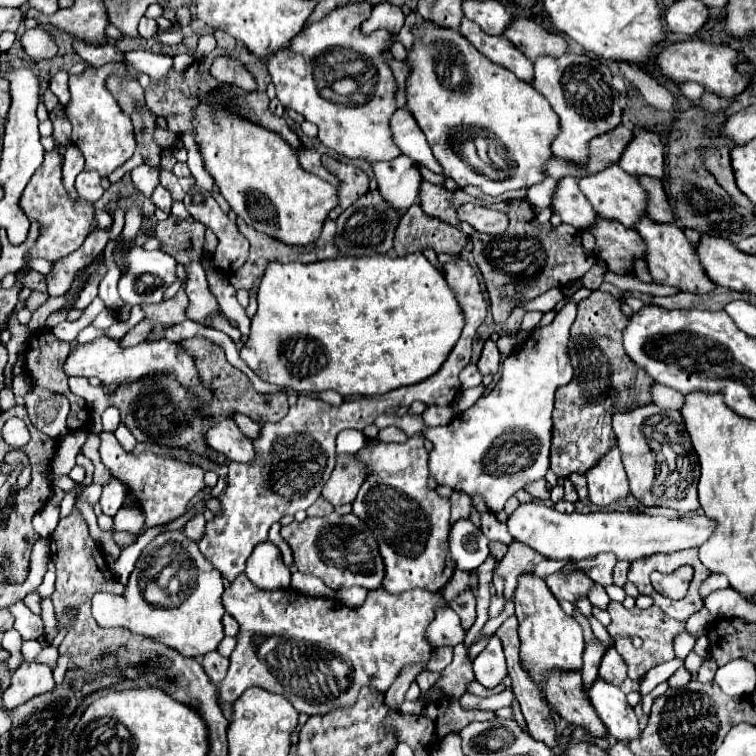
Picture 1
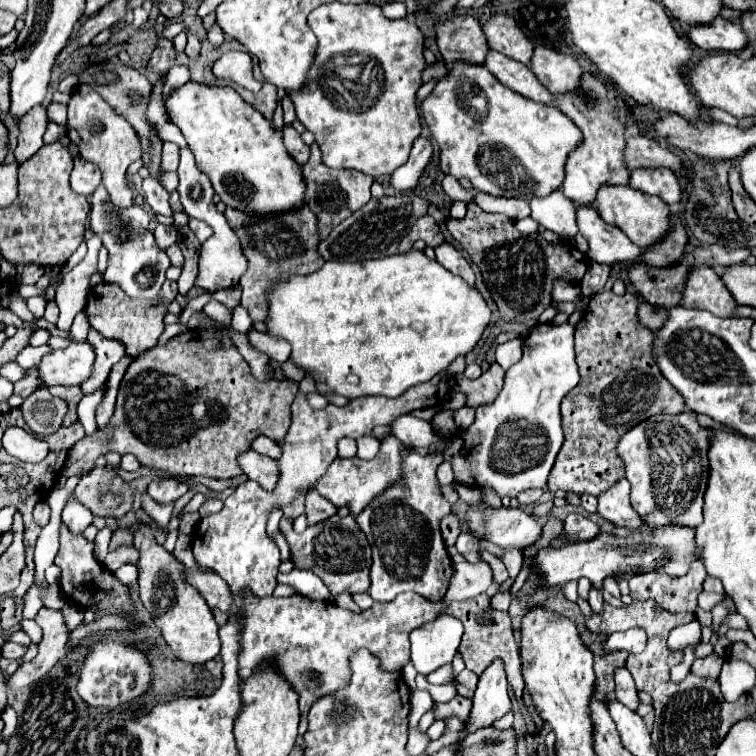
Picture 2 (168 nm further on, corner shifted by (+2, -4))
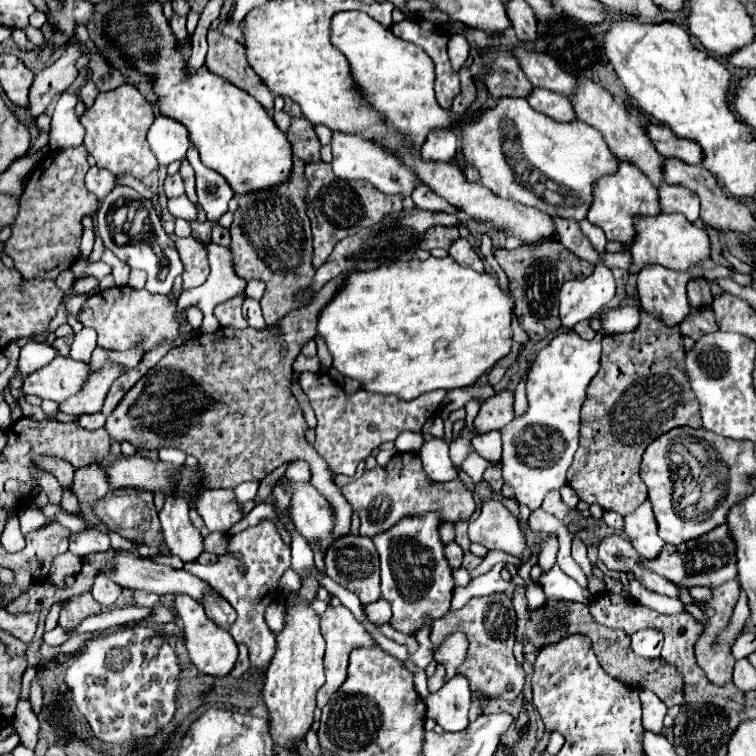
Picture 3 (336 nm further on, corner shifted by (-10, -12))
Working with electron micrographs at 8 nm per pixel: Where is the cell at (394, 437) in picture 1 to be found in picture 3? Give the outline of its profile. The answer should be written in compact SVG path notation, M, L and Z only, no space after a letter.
M414 452L394 454L394 458L386 466L376 466L374 470L366 470L362 478L340 488L344 498L350 502L352 510L360 514L360 534L362 536L378 536L398 524L400 518L408 516L424 516L428 512L438 512L438 516L446 522L468 520L474 510L472 492L466 488L462 480L452 480L446 484L434 484L422 468L422 460Z

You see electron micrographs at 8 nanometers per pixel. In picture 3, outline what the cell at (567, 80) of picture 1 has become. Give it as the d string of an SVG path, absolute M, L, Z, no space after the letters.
M620 162L618 172L612 176L604 176L594 184L594 202L588 210L588 220L602 228L608 240L630 246L634 242L636 230L634 220L640 216L658 216L660 214L660 196L658 190L640 174L638 168L632 168L628 162Z

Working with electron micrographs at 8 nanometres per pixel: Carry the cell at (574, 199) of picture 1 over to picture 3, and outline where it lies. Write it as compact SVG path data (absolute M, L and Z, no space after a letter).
M698 265L690 269L690 272L674 272L674 270L668 270L668 268L662 268L662 266L648 266L648 268L642 268L638 272L638 294L640 294L640 302L642 302L642 308L646 312L652 312L652 316L660 316L664 320L664 324L672 326L672 324L682 324L688 316L688 312L692 310L690 304L688 304L688 298L686 298L686 284L688 280L696 277L703 277L708 280L714 280L716 278L730 278L732 270L723 266L717 266L712 270L708 270Z

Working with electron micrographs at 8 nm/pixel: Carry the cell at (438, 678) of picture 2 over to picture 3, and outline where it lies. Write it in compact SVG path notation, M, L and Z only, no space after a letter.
M438 664L434 676L428 680L428 690L430 690L430 692L438 692L438 690L444 686L444 676L446 676L446 672L444 672L444 668L440 668L440 664Z

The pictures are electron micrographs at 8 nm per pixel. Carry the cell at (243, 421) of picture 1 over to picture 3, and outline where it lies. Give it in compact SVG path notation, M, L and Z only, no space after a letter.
M296 460L292 462L292 466L286 470L286 476L290 480L296 480L296 482L308 482L310 480L310 468L304 460Z

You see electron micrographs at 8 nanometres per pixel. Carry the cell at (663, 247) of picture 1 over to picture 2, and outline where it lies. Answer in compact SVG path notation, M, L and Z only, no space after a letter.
M692 266L684 282L680 306L708 310L720 318L730 318L736 306L732 294L720 282L718 274L710 266Z

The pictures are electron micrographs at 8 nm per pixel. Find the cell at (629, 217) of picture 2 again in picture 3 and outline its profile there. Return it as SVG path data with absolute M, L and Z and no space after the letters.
M660 214L660 216L648 216L636 220L636 232L638 232L636 242L630 248L632 254L630 274L637 274L642 266L650 266L650 264L686 272L692 266L698 266L702 260L710 258L710 242L706 230L688 222L682 214Z

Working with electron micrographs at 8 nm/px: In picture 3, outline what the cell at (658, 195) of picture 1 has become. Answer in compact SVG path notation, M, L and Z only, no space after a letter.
M696 278L688 282L688 300L692 308L702 308L704 304L712 304L712 294L710 294L710 282L704 278Z

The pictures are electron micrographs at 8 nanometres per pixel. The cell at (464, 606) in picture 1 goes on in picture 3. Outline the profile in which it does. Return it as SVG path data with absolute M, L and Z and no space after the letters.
M494 592L482 598L472 598L464 608L450 610L442 618L434 620L430 640L432 644L440 644L444 636L450 636L452 632L464 632L468 638L468 656L464 664L460 666L462 676L468 678L472 690L480 690L482 694L490 698L502 698L502 700L514 700L524 686L524 670L518 666L512 646L514 646L514 632L516 632L516 614L510 598L506 592Z

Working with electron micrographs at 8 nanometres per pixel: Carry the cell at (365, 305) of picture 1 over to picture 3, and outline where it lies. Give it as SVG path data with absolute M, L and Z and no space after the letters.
M430 256L424 262L414 258L412 262L394 262L370 272L352 272L342 290L320 312L318 334L328 344L334 368L348 378L360 380L362 390L414 400L438 388L474 386L482 374L508 356L512 350L512 310L514 298L500 288L498 278L464 268L450 256Z

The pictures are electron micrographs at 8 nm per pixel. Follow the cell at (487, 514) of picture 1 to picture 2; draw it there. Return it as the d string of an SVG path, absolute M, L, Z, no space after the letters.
M456 482L452 484L454 488L456 488L456 492L460 494L460 498L468 504L468 506L478 506L480 508L480 504L484 504L484 500L482 500L482 492L478 490L478 488L470 488L470 486L458 486Z

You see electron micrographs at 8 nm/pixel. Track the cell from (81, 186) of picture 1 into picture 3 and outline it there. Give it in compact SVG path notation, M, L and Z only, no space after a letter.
M92 166L86 174L86 188L90 192L94 192L100 200L104 200L104 196L108 196L108 192L114 188L114 184L116 184L116 176L98 166Z

